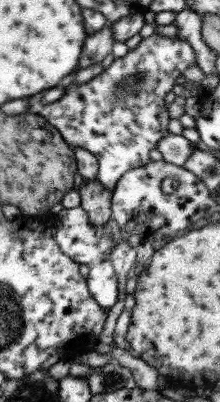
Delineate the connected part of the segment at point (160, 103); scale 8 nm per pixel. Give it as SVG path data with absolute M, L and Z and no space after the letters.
M153 33L141 38L139 44L128 49L124 56L114 58L107 69L104 68L89 81L78 85L75 81L69 83L58 100L42 105L39 115L59 131L67 145L84 148L97 159L95 178L111 191L125 171L146 165L149 162L148 151L156 147L159 139L170 134L166 128L170 118L166 112L164 95L172 89L174 79L182 75L191 63L195 63L195 57L190 44L177 37L168 38Z

